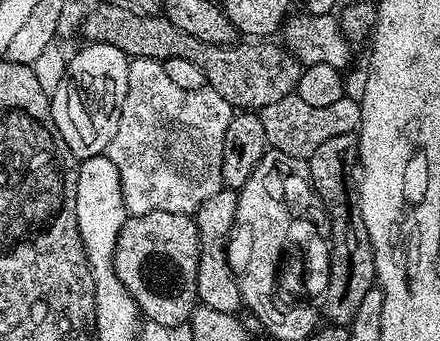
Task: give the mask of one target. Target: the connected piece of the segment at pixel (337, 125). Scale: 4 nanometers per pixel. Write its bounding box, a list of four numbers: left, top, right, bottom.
[259,93,360,160]

